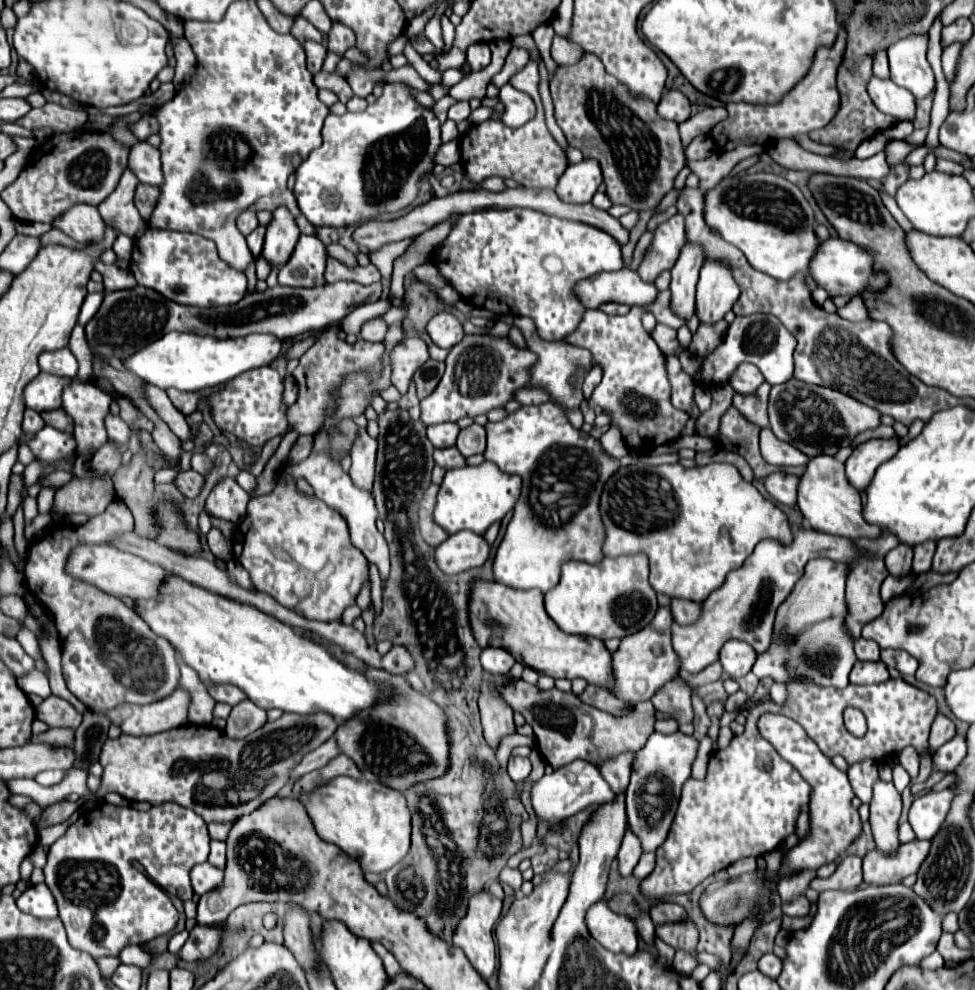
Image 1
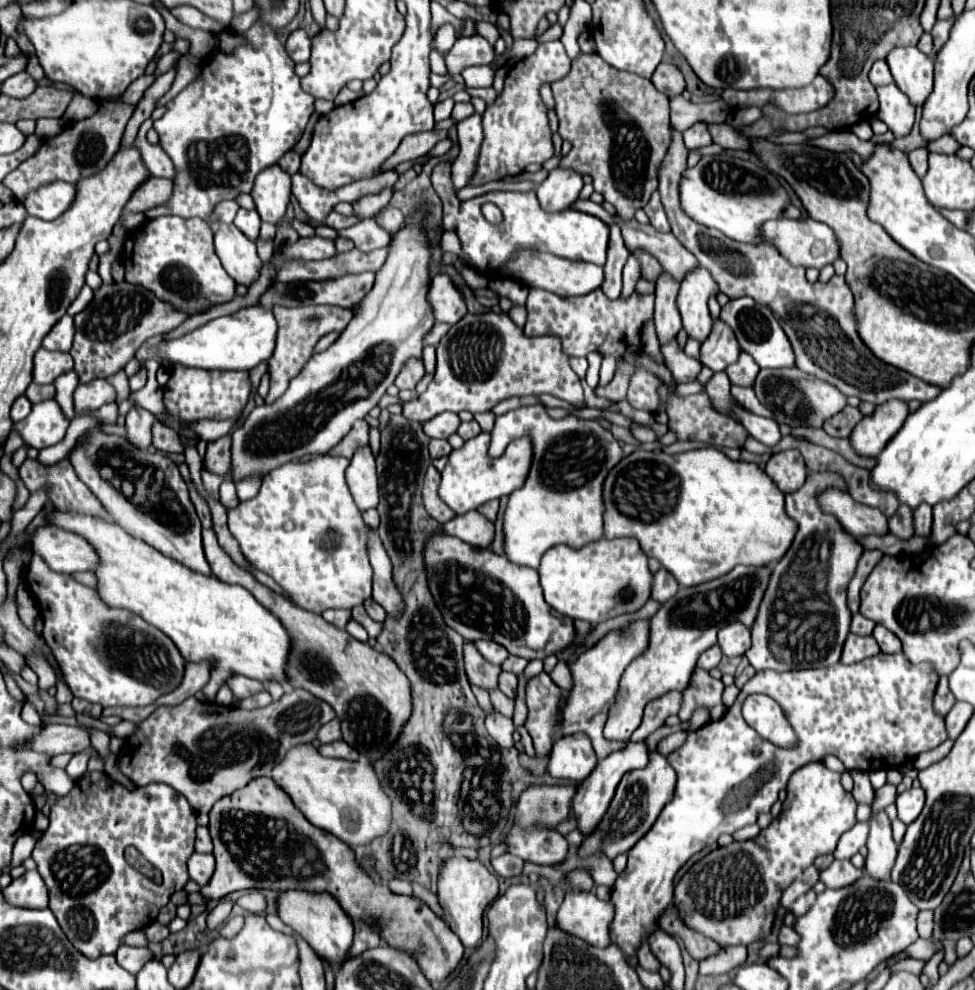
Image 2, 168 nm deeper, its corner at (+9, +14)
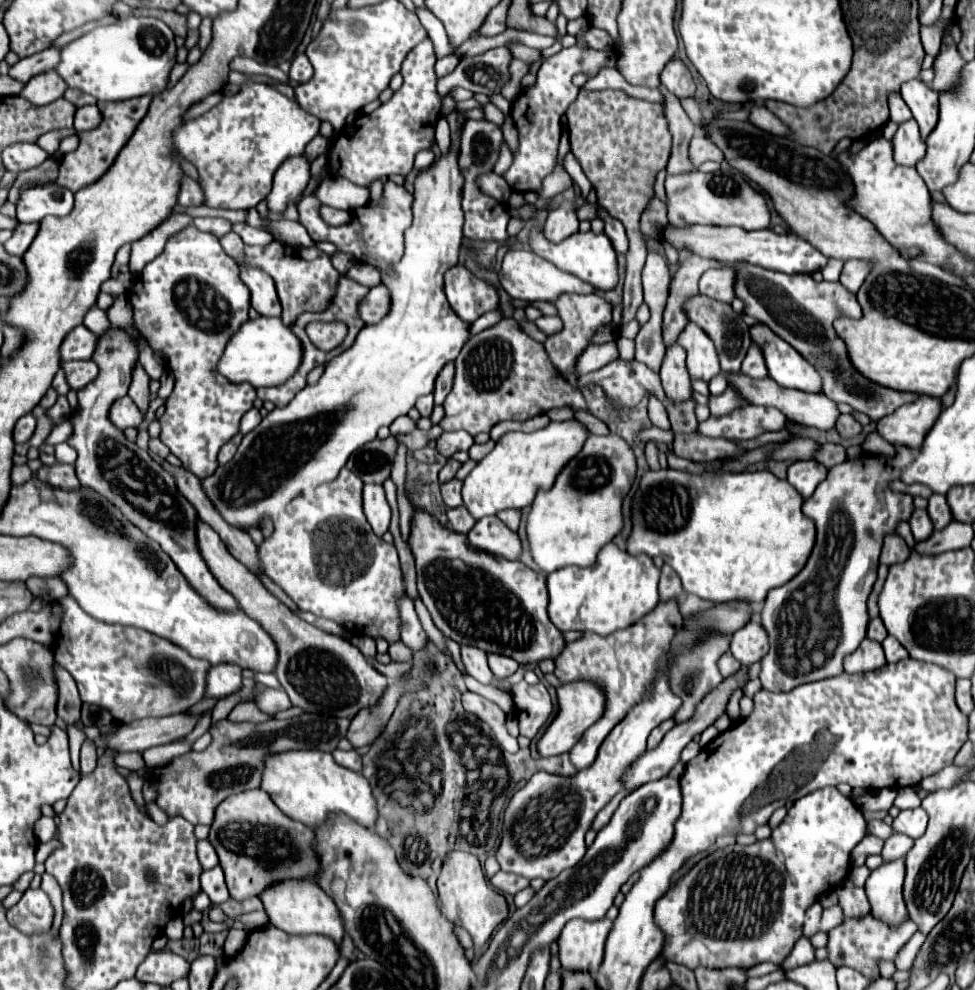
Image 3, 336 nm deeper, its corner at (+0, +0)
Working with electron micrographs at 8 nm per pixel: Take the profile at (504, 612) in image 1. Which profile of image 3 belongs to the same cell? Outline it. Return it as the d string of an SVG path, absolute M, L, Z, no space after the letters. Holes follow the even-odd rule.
M416 512L412 518L410 548L416 560L418 592L436 624L436 628L458 644L470 644L484 652L504 654L514 658L518 664L538 664L542 660L556 660L566 646L564 634L554 628L548 618L548 588L546 576L526 568L522 562L510 562L506 558L474 550L464 534L444 528L426 512Z

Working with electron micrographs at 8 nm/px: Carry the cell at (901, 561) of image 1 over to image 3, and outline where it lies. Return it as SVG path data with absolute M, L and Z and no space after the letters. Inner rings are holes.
M916 508L910 516L910 528L912 528L912 534L914 534L914 540L916 542L922 542L926 540L930 534L932 534L932 522L930 522L930 516L926 510L920 510Z

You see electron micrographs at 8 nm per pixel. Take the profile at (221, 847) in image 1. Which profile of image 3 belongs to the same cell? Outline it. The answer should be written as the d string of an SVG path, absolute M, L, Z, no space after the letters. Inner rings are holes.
M208 840L198 842L198 860L200 860L204 870L210 870L210 868L218 866L218 856L216 856L216 852L214 852L214 848Z

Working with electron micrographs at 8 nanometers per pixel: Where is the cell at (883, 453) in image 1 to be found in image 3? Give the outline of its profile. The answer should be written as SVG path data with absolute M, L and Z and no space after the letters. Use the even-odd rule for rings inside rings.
M922 396L910 402L890 416L878 420L878 434L892 446L920 448L926 432L932 428L940 414L940 398Z

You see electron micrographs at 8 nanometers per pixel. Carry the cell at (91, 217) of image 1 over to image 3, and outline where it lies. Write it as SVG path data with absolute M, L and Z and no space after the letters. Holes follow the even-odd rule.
M44 184L20 194L18 222L40 222L44 216L66 216L74 208L74 194L58 184Z

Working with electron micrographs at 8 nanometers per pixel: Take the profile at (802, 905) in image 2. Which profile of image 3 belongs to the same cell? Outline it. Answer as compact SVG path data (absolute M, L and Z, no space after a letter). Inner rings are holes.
M840 906L826 908L826 910L822 912L820 930L822 930L822 932L830 932L830 930L832 930L834 926L838 926L842 920L844 920L844 914L842 914L842 908L840 908Z

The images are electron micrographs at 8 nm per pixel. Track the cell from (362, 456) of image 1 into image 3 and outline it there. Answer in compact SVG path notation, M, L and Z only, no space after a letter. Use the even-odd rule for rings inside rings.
M366 484L362 492L362 506L374 534L382 536L388 530L390 516L392 516L384 488L380 484Z

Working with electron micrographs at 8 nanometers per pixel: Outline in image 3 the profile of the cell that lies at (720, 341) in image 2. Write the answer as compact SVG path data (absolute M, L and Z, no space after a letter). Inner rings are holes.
M698 294L698 296L694 296L686 302L686 312L688 312L688 318L692 322L696 322L714 340L722 372L740 372L740 364L742 364L742 360L744 360L744 356L746 356L752 342L750 342L748 326L742 322L740 316L736 316L732 312L732 306Z

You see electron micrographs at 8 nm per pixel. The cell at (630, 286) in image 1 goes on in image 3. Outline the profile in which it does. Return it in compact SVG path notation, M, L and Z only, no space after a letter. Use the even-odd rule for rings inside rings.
M506 252L504 262L502 262L502 271L499 273L499 282L501 287L518 300L544 300L544 302L554 302L558 296L562 294L594 294L594 286L590 286L588 282L580 280L574 274L568 274L564 270L560 270L558 266L546 262L544 258L536 256L534 252Z

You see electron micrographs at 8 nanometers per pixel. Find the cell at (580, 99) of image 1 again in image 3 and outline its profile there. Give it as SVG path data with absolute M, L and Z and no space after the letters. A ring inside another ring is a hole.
M580 88L578 98L570 108L566 110L568 118L568 130L570 130L570 150L582 164L582 170L586 178L592 182L596 188L598 204L616 220L620 220L626 228L628 240L630 240L630 250L626 254L626 280L624 280L624 320L622 324L630 322L636 316L638 306L642 304L642 282L640 282L640 272L646 262L646 242L640 232L640 216L648 208L650 200L654 198L654 180L660 170L666 168L670 150L672 150L672 136L668 130L668 120L664 114L662 104L638 100L634 96L628 96L624 90L596 90L590 92L586 88Z

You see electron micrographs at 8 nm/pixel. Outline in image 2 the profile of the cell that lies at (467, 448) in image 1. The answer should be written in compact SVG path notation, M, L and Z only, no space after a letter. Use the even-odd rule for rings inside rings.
M471 420L471 422L461 422L461 426L459 426L459 430L457 430L457 434L459 434L463 440L469 440L469 438L477 436L479 432L481 432L481 428L479 428L479 424L477 424L475 420Z

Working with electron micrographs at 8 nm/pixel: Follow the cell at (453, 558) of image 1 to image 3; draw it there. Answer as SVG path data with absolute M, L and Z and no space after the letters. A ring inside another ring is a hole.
M486 516L474 524L474 528L466 534L472 548L502 556L506 560L518 560L520 556L520 538L512 532L502 520L496 516Z

